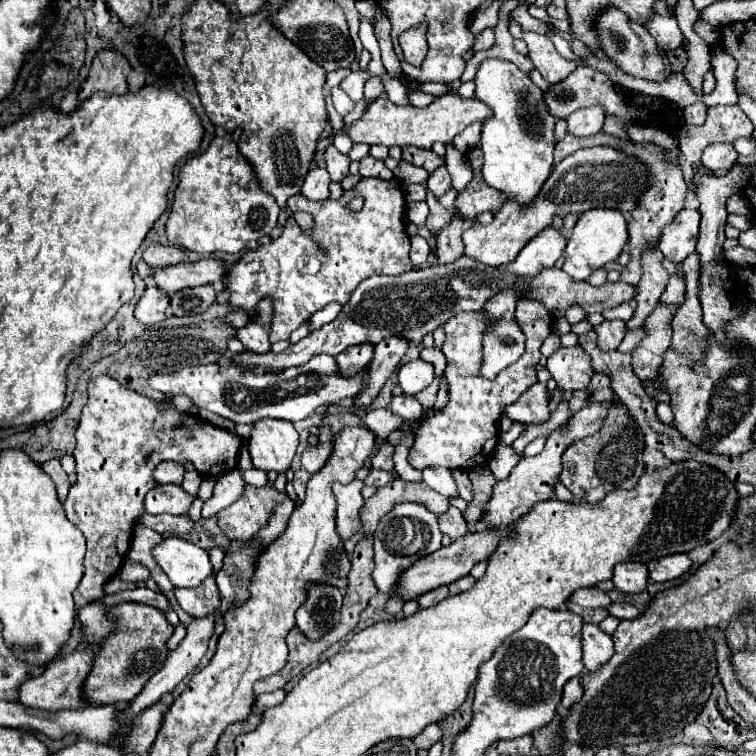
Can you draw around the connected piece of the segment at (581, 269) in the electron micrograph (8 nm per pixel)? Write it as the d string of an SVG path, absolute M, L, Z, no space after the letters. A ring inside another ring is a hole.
M590 209L586 213L582 213L578 217L578 223L572 229L572 235L568 239L566 245L566 261L562 265L562 269L578 281L586 281L592 271L600 269L602 265L616 261L618 255L622 253L624 245L628 241L628 229L626 229L626 221L622 217L622 213L614 211L614 209Z

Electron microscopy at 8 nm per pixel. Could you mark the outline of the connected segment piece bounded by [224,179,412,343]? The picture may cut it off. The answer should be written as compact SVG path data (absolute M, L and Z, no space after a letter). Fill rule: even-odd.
M360 179L360 183L354 189L344 191L338 201L316 203L302 195L296 195L296 197L288 199L288 207L290 207L290 211L312 213L314 227L302 229L294 217L288 217L282 235L266 245L258 245L258 249L244 253L244 257L234 267L228 269L226 281L224 281L226 291L230 291L230 299L228 299L230 309L232 311L242 309L248 315L248 319L254 319L256 305L258 305L258 301L262 301L262 297L270 297L274 301L272 303L274 317L270 323L270 343L276 343L280 339L290 339L292 331L296 331L302 323L306 323L316 311L324 309L328 303L336 301L336 303L344 305L362 279L366 279L370 275L400 275L400 273L406 273L412 269L412 261L408 255L410 237L406 233L406 221L404 221L406 201L404 201L402 185L398 181L394 181L394 179L390 179L390 181ZM352 197L364 199L364 207L360 211L348 209L348 203Z

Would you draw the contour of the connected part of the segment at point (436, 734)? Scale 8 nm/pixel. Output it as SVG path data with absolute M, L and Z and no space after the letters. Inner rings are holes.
M436 723L428 725L420 735L414 737L414 743L418 749L430 749L438 741L440 741L440 727Z

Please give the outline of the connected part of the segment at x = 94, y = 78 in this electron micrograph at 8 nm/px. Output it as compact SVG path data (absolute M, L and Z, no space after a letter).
M102 49L96 53L88 79L78 91L78 101L86 101L94 91L106 93L126 93L128 91L128 73L132 71L128 59L112 49Z

